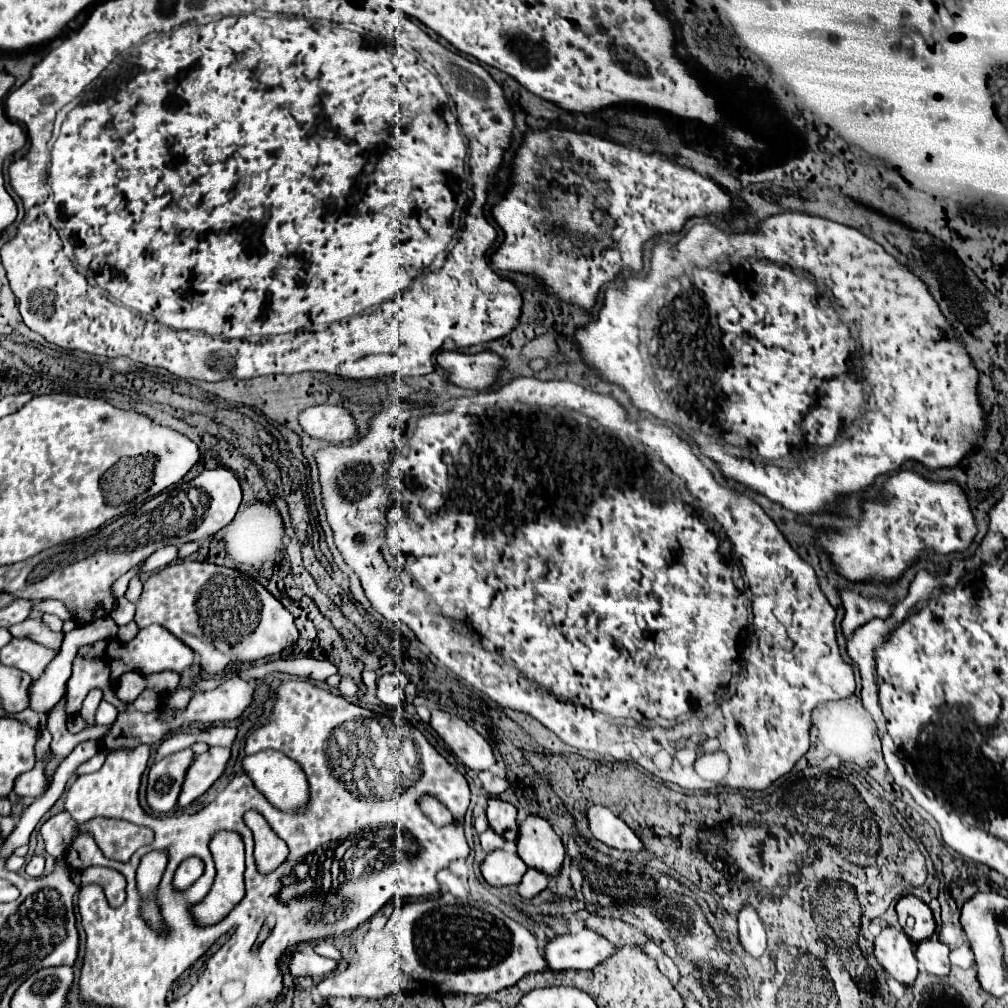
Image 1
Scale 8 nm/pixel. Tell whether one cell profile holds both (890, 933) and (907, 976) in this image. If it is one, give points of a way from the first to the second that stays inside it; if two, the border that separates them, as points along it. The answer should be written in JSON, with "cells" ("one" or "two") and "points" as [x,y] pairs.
{"cells":"one","points":[[891,953]]}

